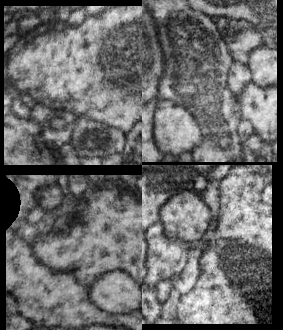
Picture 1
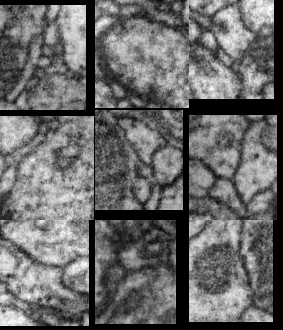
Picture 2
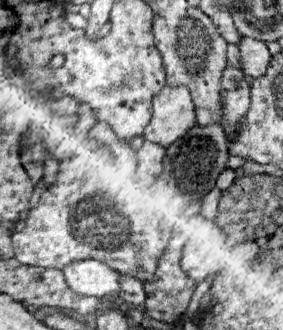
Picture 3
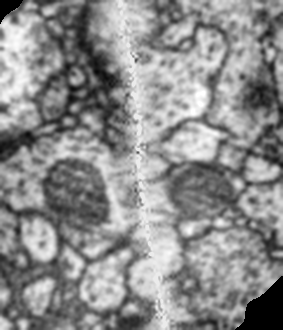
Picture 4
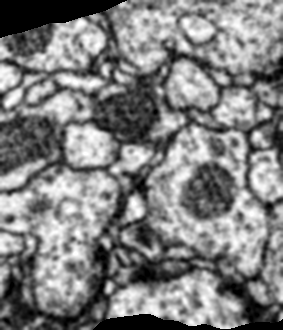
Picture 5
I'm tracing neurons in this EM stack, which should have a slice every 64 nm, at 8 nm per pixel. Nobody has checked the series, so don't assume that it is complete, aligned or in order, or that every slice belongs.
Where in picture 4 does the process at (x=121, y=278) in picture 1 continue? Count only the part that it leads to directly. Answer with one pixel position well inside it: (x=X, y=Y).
(x=38, y=236)

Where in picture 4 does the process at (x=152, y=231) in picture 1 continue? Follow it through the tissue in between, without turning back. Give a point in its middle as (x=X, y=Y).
(x=103, y=288)

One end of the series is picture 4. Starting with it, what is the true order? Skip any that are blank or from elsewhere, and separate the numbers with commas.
4, 3, 5, 2, 1

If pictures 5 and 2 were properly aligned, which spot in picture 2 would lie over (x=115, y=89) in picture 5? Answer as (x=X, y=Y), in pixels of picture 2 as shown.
(x=26, y=59)

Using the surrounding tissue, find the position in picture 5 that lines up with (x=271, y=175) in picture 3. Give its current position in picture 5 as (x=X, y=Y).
(x=110, y=30)

